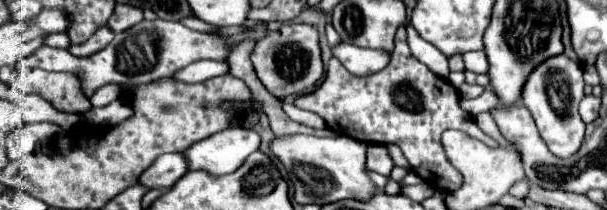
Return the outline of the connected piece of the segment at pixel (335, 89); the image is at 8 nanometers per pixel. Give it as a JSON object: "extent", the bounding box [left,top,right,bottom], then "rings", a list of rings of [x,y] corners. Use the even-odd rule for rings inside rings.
{"extent":[294,26,496,192],"rings":[[[406,26],[398,28],[392,60],[384,70],[370,76],[352,76],[340,60],[332,58],[328,62],[324,82],[314,92],[296,98],[294,104],[302,110],[320,114],[336,134],[372,144],[398,144],[412,170],[432,188],[446,192],[456,192],[462,186],[462,176],[450,162],[446,162],[446,154],[440,144],[442,132],[446,128],[456,128],[482,142],[496,142],[478,128],[466,110],[460,108],[458,90],[446,78],[436,76],[428,66],[412,56],[406,44]]]}

